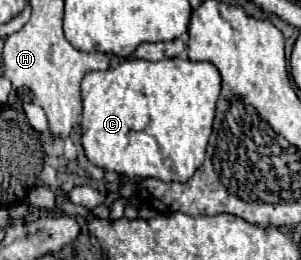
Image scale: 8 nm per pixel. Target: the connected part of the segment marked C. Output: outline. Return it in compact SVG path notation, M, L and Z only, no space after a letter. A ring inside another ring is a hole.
M128 59L108 71L88 73L82 79L82 147L86 157L106 169L124 177L156 177L162 181L188 181L194 171L204 163L204 151L212 135L212 123L216 115L216 99L220 95L220 73L212 63L190 61L190 59L164 59L164 61L142 61Z

